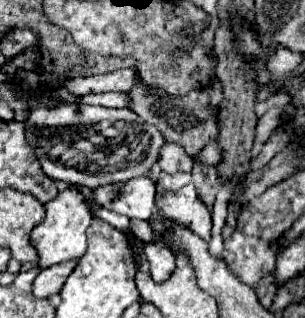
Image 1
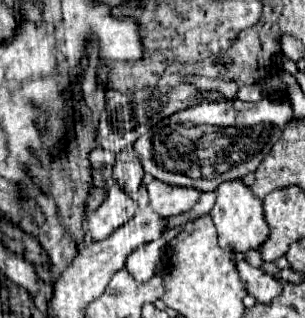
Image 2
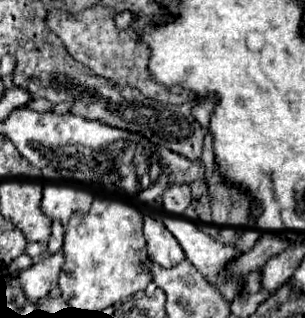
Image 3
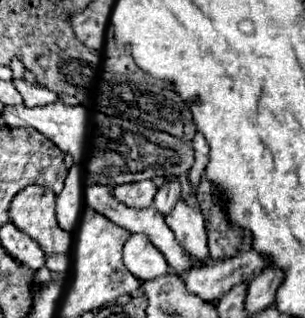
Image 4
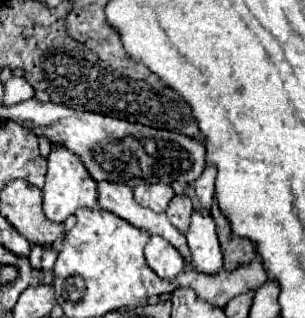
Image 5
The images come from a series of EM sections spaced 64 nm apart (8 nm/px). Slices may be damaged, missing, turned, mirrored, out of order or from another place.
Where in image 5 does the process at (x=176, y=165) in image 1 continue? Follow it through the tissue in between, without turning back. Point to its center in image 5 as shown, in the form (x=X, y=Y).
(x=181, y=210)

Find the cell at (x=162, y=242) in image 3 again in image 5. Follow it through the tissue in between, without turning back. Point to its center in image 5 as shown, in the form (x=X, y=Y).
(x=168, y=263)

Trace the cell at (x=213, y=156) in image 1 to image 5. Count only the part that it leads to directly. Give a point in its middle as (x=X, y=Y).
(x=128, y=154)

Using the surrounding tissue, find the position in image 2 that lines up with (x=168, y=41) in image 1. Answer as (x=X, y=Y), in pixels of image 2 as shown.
(x=136, y=41)

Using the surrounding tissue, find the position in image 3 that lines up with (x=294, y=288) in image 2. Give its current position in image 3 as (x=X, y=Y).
(x=11, y=279)

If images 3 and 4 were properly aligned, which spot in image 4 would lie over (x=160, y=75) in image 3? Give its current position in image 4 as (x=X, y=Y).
(x=150, y=60)

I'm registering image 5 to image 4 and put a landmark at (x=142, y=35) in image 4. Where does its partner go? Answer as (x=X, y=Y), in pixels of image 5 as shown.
(x=154, y=37)

